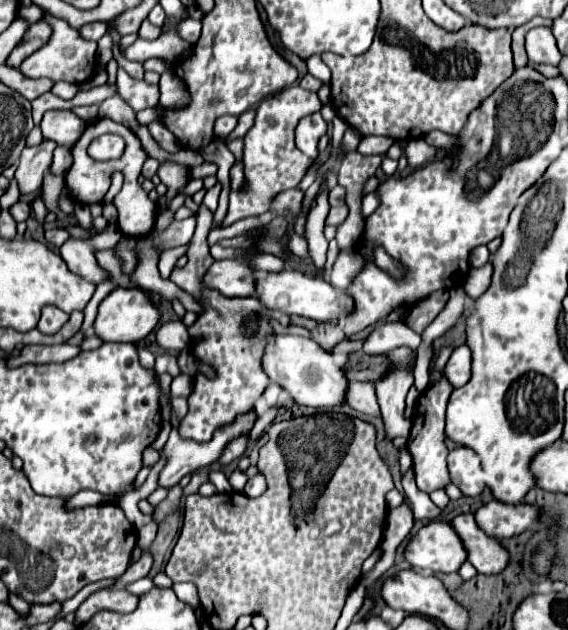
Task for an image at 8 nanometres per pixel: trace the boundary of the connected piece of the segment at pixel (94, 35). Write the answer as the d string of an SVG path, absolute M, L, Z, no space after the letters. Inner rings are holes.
M97 21L97 23L87 23L87 25L83 25L83 27L79 29L79 35L81 35L83 39L89 39L89 41L99 41L105 33L107 33L107 23L101 23L101 21Z

